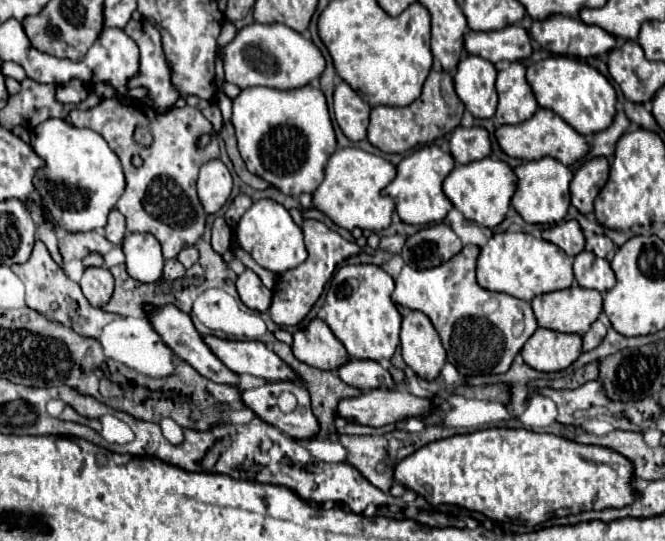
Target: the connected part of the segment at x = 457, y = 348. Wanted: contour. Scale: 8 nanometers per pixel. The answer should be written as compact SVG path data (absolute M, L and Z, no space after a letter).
M465 245L459 255L435 269L415 271L405 265L395 279L393 291L395 303L423 311L431 319L447 351L447 361L453 363L463 377L505 373L537 329L537 319L529 301L479 287L473 269L477 257L479 247Z

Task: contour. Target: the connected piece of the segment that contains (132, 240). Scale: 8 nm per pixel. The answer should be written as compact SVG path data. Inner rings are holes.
M127 233L121 245L125 253L127 273L133 279L141 283L153 283L161 279L165 259L163 259L159 241L153 235Z

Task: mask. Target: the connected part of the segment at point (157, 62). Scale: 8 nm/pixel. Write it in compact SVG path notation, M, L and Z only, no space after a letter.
M145 19L129 21L125 33L139 47L139 75L127 81L127 87L147 87L149 89L149 105L159 105L161 109L169 109L179 93L171 83L171 69L165 61L161 35L159 31Z

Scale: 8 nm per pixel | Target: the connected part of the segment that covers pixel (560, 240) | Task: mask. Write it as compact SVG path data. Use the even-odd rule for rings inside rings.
M565 221L561 225L555 225L547 231L543 231L543 239L555 243L557 247L561 247L567 255L577 255L585 249L585 237L583 237L583 231L579 227L577 221Z

